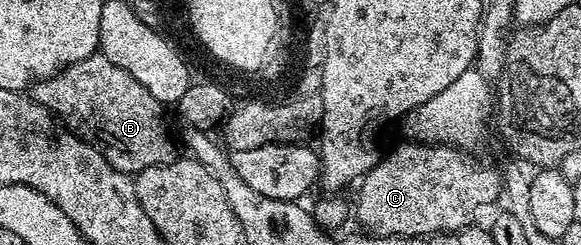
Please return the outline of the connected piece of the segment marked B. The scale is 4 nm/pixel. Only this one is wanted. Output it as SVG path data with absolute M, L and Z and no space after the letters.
M95 53L82 61L62 68L47 79L40 79L32 87L32 98L44 105L75 135L93 143L118 171L133 176L135 173L170 163L179 158L174 148L170 127L166 124L164 105L120 65L108 57Z

